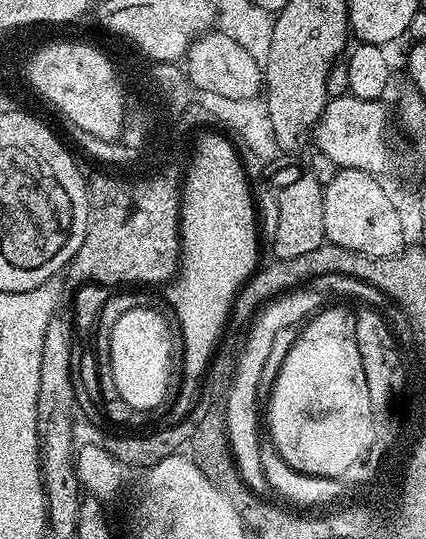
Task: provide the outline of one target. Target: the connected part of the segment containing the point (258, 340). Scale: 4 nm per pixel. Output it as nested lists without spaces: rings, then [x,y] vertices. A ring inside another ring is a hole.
[[[291,290],[283,295],[275,296],[269,304],[265,305],[257,313],[256,319],[251,323],[247,334],[246,344],[242,347],[242,354],[238,357],[238,369],[234,372],[234,378],[228,385],[224,407],[226,410],[226,432],[230,436],[230,448],[234,451],[234,460],[242,460],[242,472],[246,472],[246,480],[258,488],[258,492],[266,492],[261,469],[258,466],[257,449],[254,444],[254,389],[258,381],[258,371],[269,352],[270,340],[274,333],[286,320],[298,320],[299,316],[306,315],[310,308],[318,304],[318,290]]]

